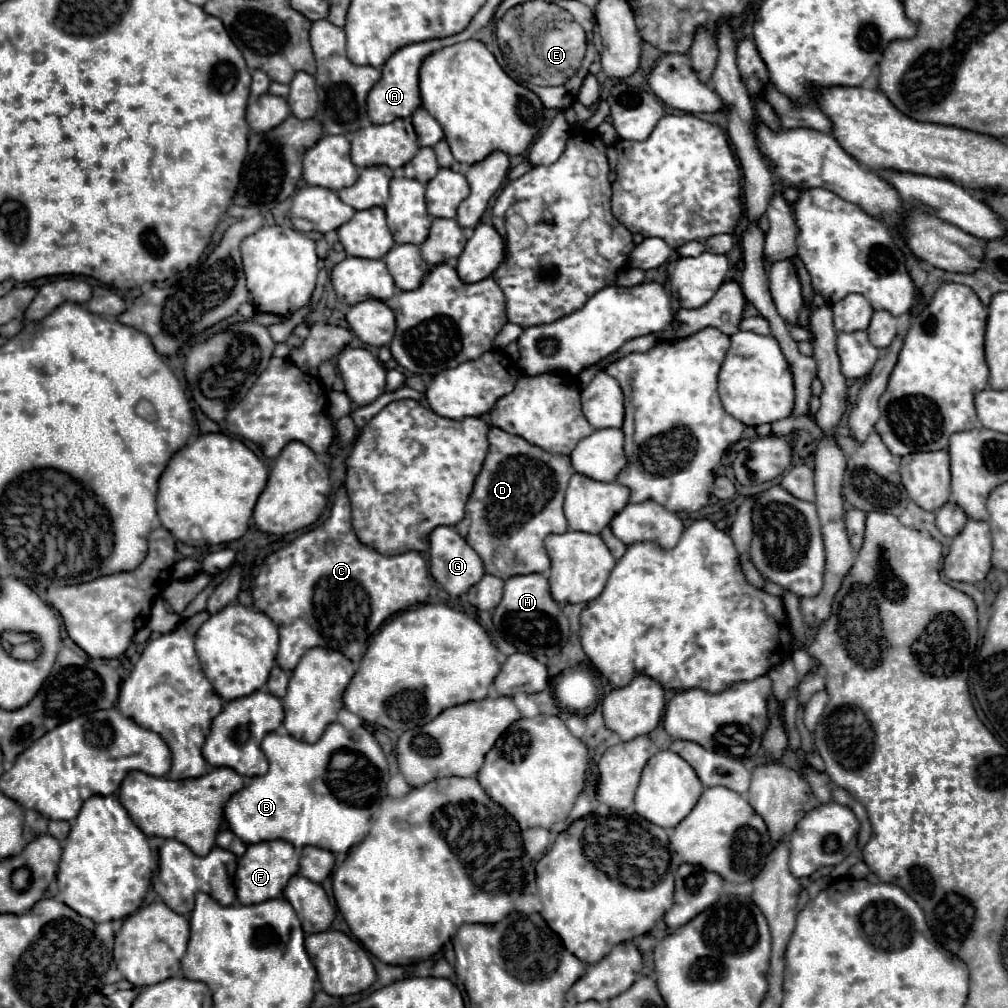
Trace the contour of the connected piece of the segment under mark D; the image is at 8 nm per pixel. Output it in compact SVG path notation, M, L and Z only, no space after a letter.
M491 428L487 440L489 452L483 470L475 478L471 500L465 506L465 518L455 530L479 554L487 574L503 580L517 574L543 574L549 570L543 538L551 532L567 532L563 498L569 478L575 472L571 460L565 454L551 454L501 428Z

